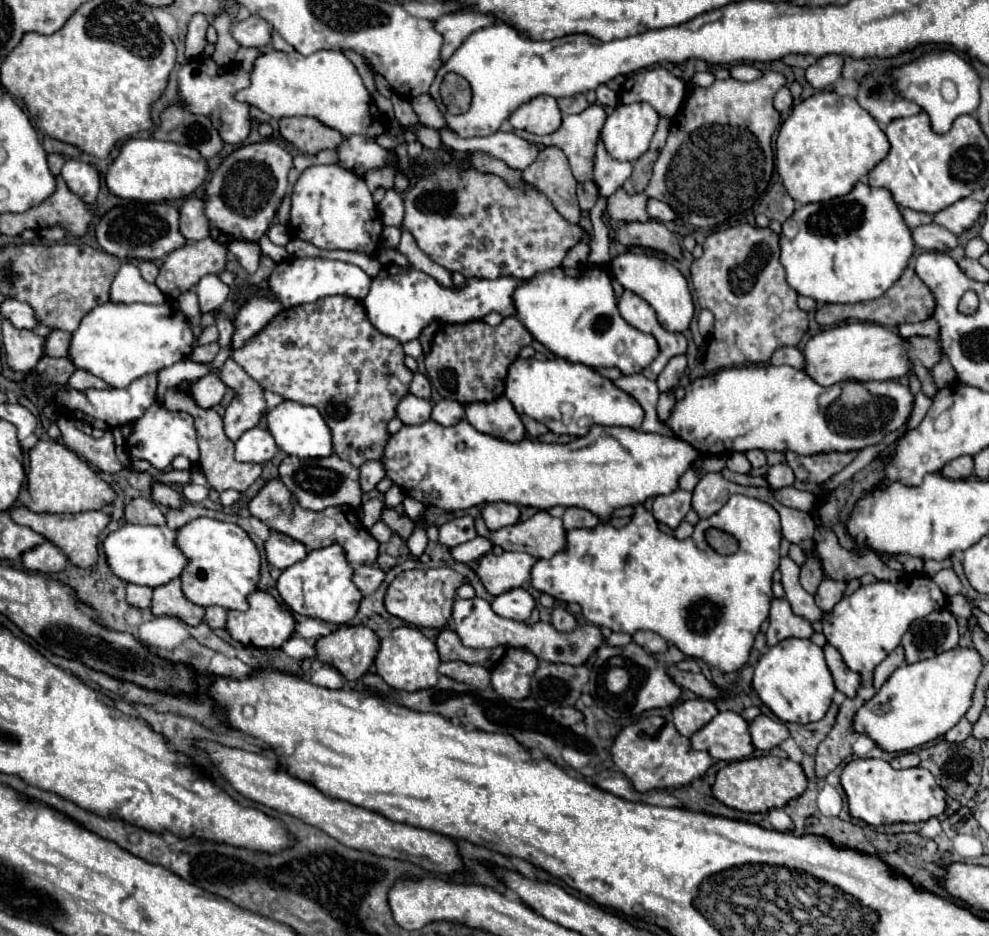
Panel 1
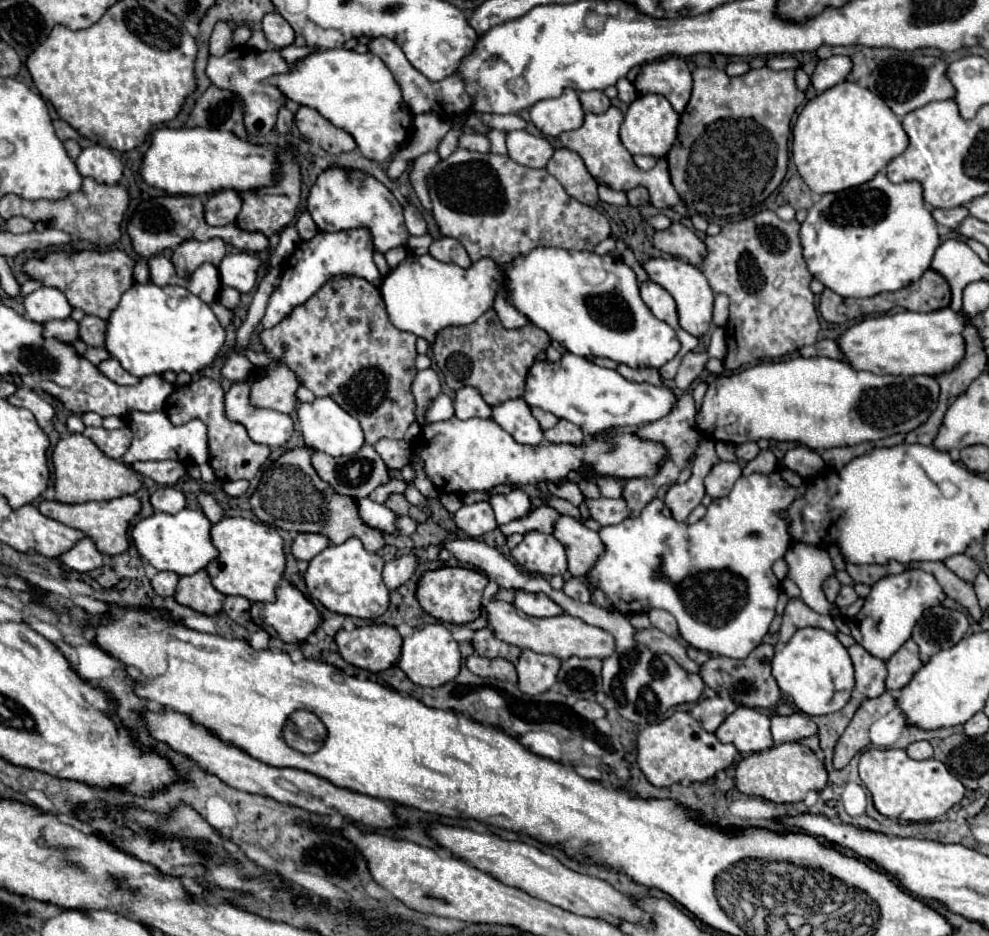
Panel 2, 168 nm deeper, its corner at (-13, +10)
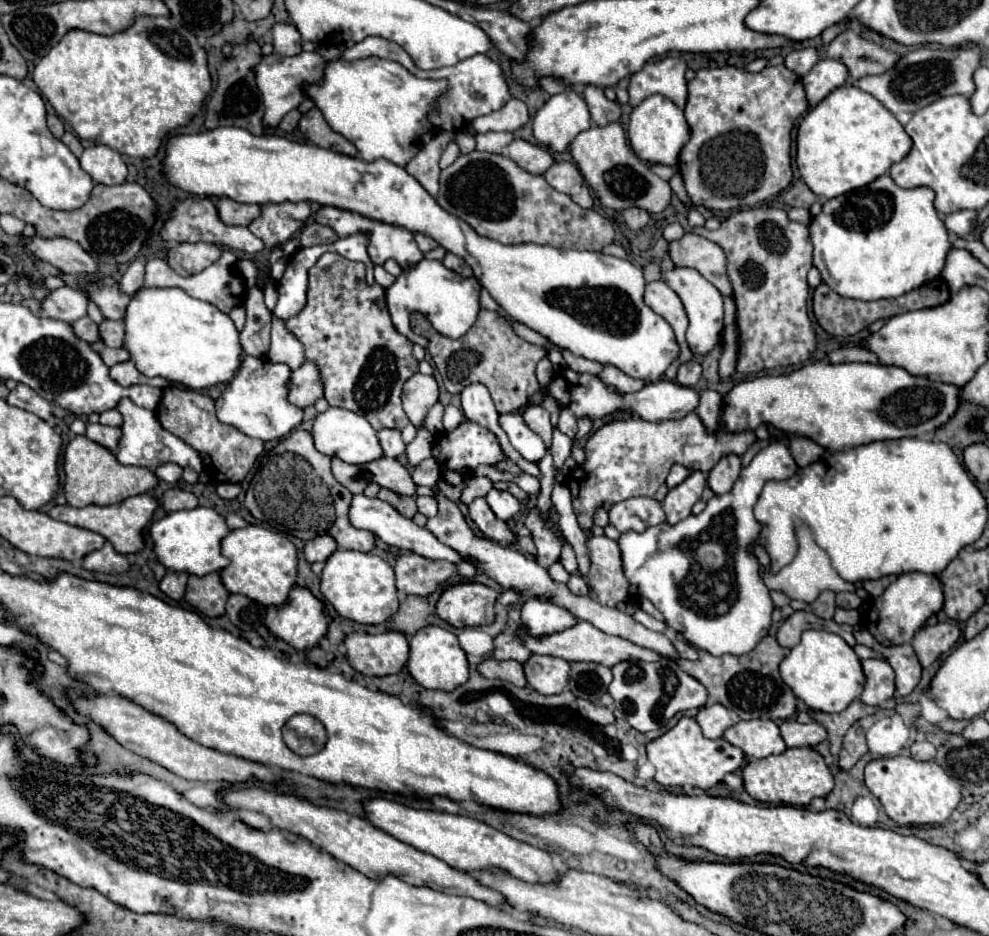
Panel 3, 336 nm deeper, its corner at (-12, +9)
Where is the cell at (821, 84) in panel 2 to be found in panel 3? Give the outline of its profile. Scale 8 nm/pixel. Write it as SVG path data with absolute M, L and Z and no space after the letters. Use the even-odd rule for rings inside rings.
M821 59L805 77L803 85L807 91L809 107L817 105L821 99L825 99L833 89L841 87L847 81L847 69L841 61L835 59Z

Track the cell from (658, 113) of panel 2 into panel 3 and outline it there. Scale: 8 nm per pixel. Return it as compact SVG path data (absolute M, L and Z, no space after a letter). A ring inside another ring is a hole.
M651 95L633 109L631 119L629 119L627 137L639 159L649 161L649 163L675 165L685 141L689 141L689 125L685 121L683 111L677 105L673 105L673 101L661 95Z

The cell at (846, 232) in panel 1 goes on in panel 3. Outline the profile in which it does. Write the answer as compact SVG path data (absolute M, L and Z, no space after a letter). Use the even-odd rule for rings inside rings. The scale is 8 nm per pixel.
M889 173L881 175L873 183L865 185L863 189L845 193L841 197L829 199L823 203L823 209L817 217L813 217L811 241L813 241L813 265L821 271L823 281L839 295L859 301L877 301L877 299L891 299L903 293L909 293L921 287L925 281L941 275L945 267L947 253L951 251L949 233L939 219L933 207L935 193L929 187L915 187L915 189L901 189Z

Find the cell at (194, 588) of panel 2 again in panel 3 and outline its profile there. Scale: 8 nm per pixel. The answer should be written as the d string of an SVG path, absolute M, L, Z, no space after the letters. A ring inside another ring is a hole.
M211 573L211 575L203 577L203 579L191 575L185 599L193 607L197 607L199 611L203 611L201 615L205 615L205 617L219 617L219 615L225 613L223 599L227 601L229 593L227 593L227 589L223 593L223 583L221 583L221 575L219 573ZM205 605L207 607L211 605L211 609L207 609Z

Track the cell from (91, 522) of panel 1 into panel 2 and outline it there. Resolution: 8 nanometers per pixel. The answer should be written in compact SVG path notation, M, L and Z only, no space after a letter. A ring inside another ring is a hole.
M122 496L122 498L108 500L108 502L84 502L84 504L62 504L62 502L42 500L38 504L38 510L52 520L58 520L70 528L80 530L90 540L94 540L96 548L102 554L114 556L114 554L122 554L128 548L128 534L126 532L128 532L130 520L140 510L140 500L136 496Z

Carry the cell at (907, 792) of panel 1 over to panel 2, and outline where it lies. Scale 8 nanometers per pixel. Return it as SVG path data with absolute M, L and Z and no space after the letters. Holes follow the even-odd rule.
M888 748L864 750L860 756L860 778L872 794L874 808L892 820L902 822L932 822L938 816L946 814L954 804L964 798L964 786L954 778L946 766L934 758L912 760L904 750Z

